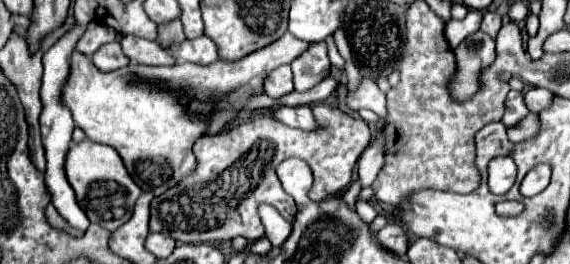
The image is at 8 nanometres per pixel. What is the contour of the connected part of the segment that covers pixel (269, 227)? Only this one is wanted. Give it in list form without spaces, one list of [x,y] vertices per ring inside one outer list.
[[[261,206],[259,208],[259,214],[261,214],[261,222],[265,226],[265,236],[269,238],[269,242],[273,246],[281,246],[289,234],[291,234],[291,222],[287,222],[275,208],[271,206]]]

